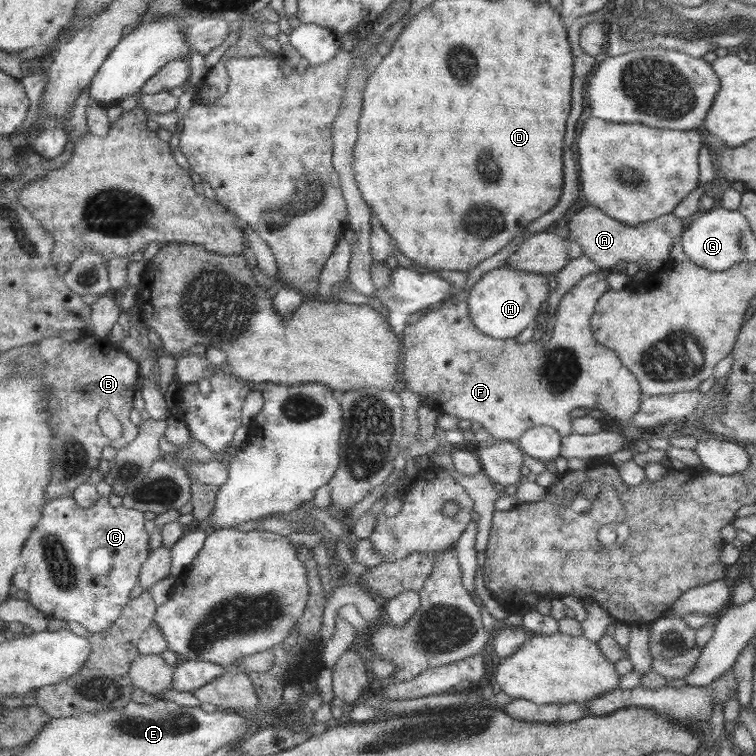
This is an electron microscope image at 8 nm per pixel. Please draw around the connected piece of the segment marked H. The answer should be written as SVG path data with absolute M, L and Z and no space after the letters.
M508 264L492 269L475 283L466 300L470 320L478 330L491 337L518 337L522 330L533 324L542 304L549 297L549 287L544 274L512 270Z

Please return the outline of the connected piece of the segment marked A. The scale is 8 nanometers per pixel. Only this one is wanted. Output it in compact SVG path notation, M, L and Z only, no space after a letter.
M586 206L576 212L568 219L567 240L575 240L582 248L582 255L587 256L595 262L600 270L614 268L619 260L627 262L637 262L649 264L649 272L655 272L662 268L663 264L669 260L670 250L674 242L682 236L683 222L676 218L674 214L664 214L652 219L650 222L642 223L637 227L625 225L595 206Z

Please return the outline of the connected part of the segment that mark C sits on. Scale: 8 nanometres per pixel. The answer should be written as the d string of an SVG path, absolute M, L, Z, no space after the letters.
M71 496L65 498L51 499L47 500L45 510L42 512L42 516L37 526L32 530L30 536L28 536L28 542L24 544L22 548L22 566L16 569L14 576L12 577L12 585L24 592L28 592L30 604L34 606L35 609L40 610L48 616L50 619L59 618L60 620L74 620L74 622L79 622L90 634L96 634L102 632L102 630L109 630L112 623L118 620L123 606L128 604L130 600L130 592L134 586L139 582L139 575L144 565L144 562L148 559L150 554L149 539L150 536L145 530L146 518L140 510L134 508L126 508L122 506L110 506L108 497L101 497L96 500L94 506L90 508L80 508L76 504L76 500L71 498Z

